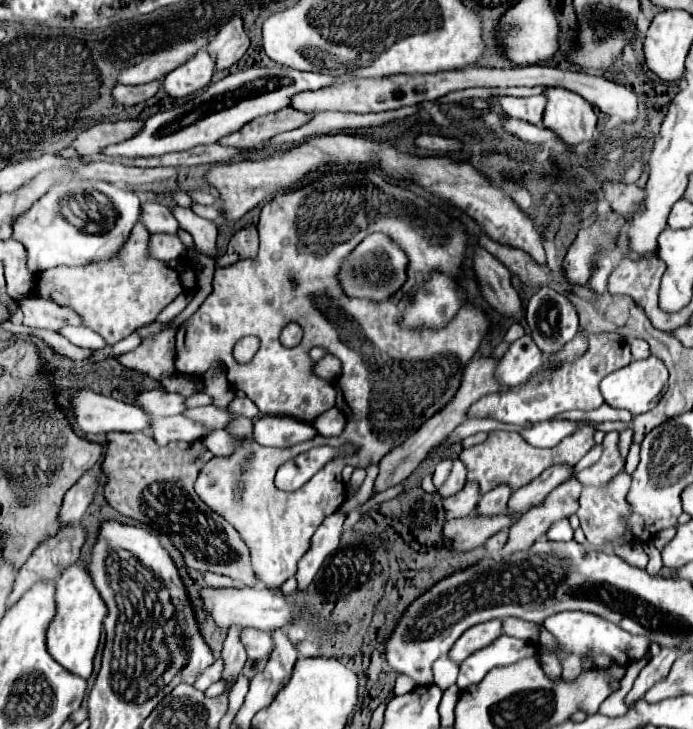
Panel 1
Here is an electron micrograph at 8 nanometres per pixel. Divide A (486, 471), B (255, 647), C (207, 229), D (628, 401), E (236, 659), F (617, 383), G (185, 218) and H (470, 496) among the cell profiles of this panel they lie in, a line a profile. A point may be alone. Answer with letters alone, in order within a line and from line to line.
A
B
C G
D F
E
H

